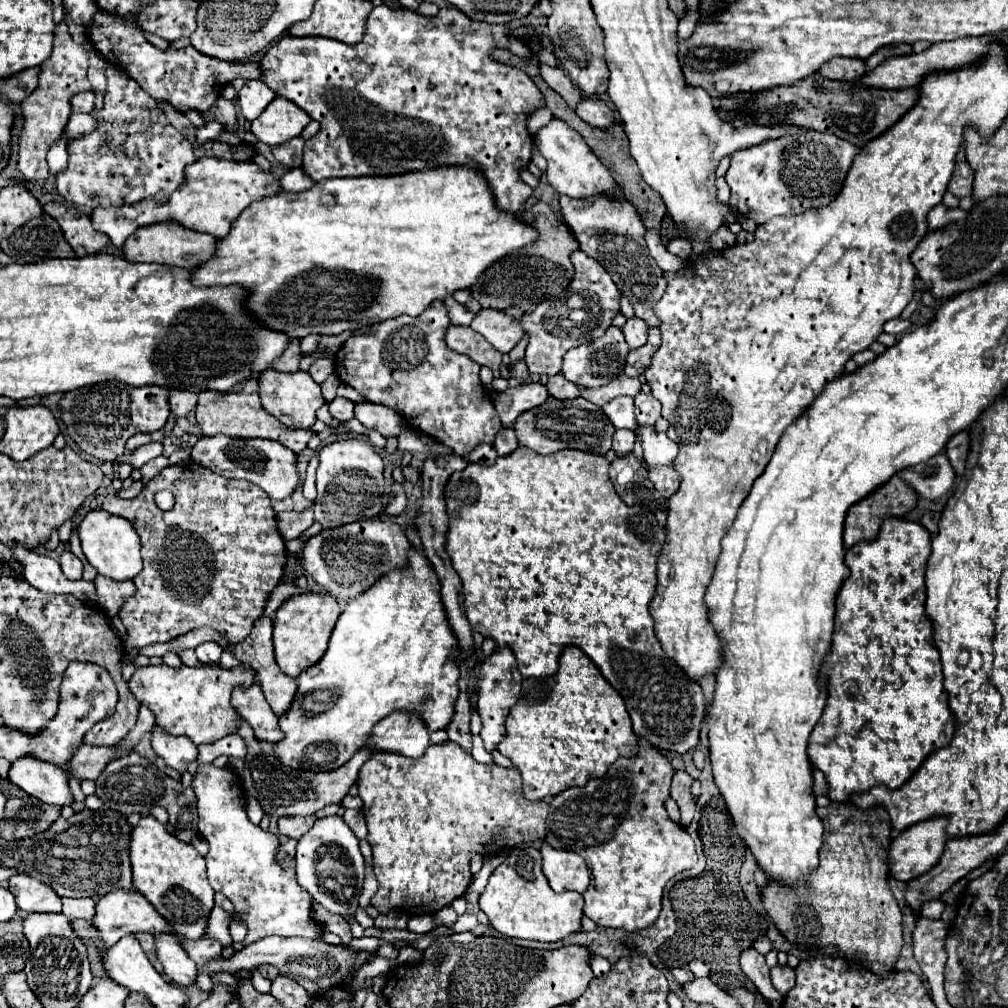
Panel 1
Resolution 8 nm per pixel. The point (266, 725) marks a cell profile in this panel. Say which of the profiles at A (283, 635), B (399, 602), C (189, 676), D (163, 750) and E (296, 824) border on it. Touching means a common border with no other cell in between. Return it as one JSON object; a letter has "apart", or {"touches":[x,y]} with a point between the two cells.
{"A":"apart","B":{"touches":[281,730]},"C":{"touches":[231,697]},"D":"apart","E":"apart"}

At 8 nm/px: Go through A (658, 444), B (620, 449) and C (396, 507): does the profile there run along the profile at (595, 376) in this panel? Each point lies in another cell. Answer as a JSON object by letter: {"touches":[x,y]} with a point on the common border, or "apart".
{"A":"apart","B":"apart","C":"apart"}

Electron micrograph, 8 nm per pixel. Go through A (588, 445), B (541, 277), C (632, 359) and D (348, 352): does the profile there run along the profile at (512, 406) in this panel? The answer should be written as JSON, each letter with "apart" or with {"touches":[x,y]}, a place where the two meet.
{"A":{"touches":[530,409]},"B":"apart","C":"apart","D":{"touches":[497,411]}}

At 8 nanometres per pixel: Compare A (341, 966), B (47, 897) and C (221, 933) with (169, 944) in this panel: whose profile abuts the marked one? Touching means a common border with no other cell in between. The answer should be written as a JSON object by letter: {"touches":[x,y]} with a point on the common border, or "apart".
{"A":{"touches":[196,974]},"B":"apart","C":"apart"}

